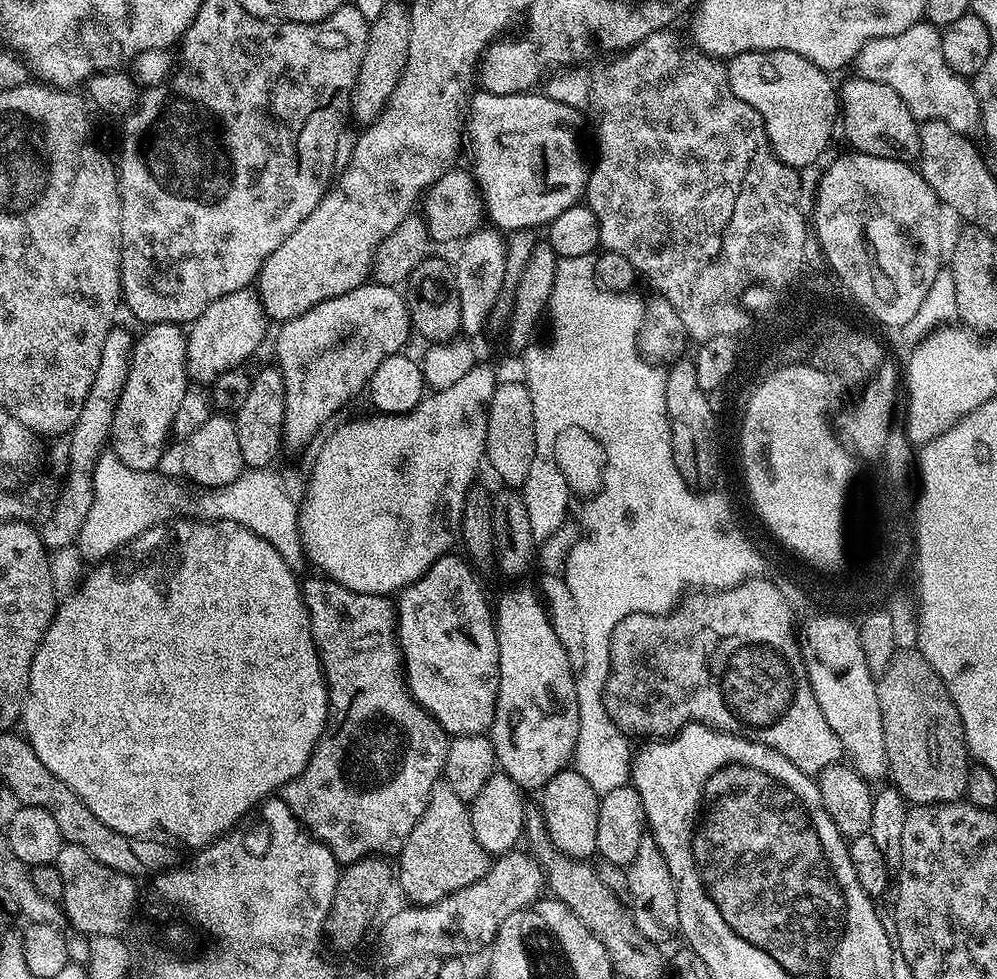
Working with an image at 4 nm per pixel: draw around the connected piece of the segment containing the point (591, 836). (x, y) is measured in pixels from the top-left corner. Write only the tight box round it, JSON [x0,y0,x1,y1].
[542,770,600,861]

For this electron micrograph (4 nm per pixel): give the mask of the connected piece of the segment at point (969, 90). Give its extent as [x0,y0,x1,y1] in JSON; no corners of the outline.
[854,22,981,134]

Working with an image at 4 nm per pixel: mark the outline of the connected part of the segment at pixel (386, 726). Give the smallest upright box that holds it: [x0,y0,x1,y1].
[282,578,450,866]

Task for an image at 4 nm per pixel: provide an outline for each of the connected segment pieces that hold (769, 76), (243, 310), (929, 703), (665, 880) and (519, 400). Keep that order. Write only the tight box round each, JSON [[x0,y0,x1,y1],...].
[[726,52,838,170],[186,287,270,386],[878,651,970,805],[626,838,681,946],[484,379,536,489]]

